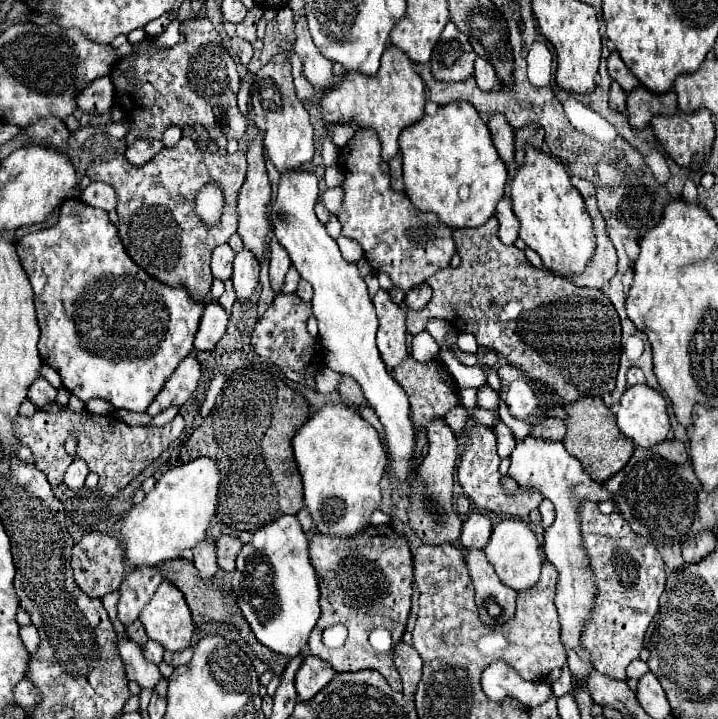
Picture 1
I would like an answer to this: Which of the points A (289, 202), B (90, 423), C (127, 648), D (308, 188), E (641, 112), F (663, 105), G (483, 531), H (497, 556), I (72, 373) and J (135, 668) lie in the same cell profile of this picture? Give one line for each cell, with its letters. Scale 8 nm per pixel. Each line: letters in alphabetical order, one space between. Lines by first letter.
A D
B
C J
E F
G
H
I

